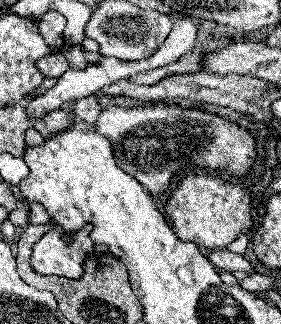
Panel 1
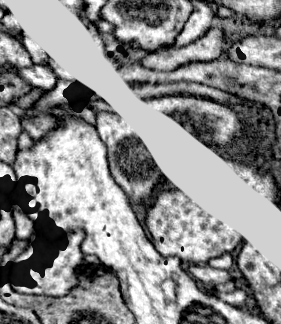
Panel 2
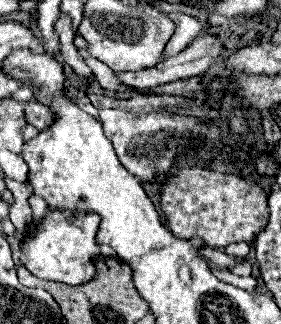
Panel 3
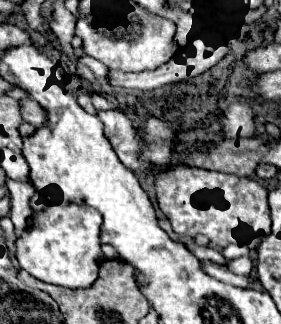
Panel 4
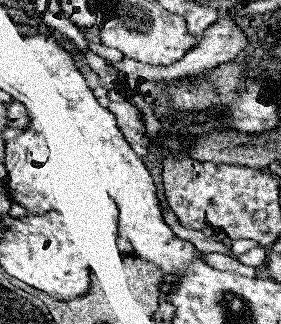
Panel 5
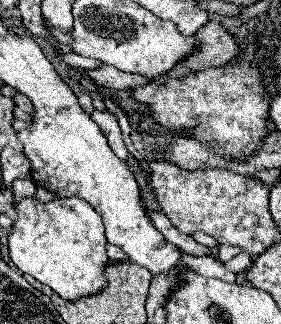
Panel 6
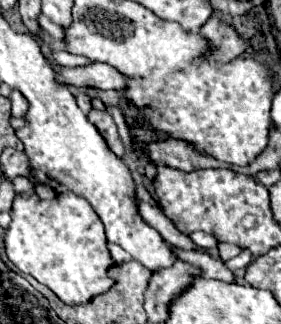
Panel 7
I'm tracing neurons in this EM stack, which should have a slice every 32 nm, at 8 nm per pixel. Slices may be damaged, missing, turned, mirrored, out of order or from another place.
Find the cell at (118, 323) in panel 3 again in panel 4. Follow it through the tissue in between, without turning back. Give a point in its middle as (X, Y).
(112, 309)

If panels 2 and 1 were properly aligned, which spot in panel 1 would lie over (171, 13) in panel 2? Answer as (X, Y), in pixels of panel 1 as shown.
(150, 32)

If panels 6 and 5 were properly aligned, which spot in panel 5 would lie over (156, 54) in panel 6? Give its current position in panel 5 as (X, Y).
(168, 48)

